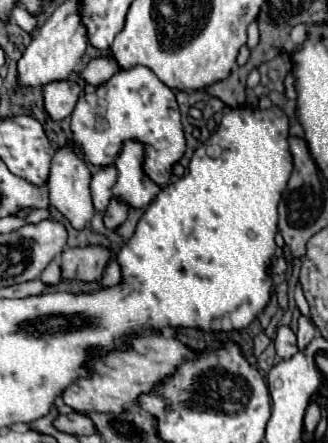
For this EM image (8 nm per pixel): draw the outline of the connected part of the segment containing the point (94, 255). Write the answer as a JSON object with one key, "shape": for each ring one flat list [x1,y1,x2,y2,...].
{"shape":[[103,246,65,248,61,260,61,276,67,280,95,282,103,274,111,254,113,252]]}

